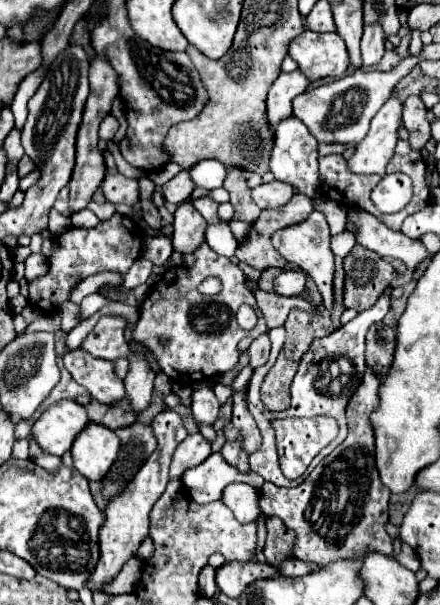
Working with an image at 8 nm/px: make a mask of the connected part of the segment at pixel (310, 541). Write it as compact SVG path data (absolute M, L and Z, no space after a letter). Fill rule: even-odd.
M367 368L365 378L347 404L349 434L319 466L295 488L281 488L271 482L261 486L261 508L265 516L279 516L287 528L295 530L295 558L331 564L339 560L359 560L365 552L377 550L393 554L393 540L385 532L389 490L379 480L375 466L375 430L371 414L379 406L379 378Z

